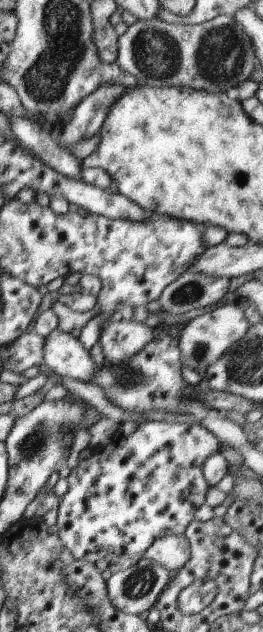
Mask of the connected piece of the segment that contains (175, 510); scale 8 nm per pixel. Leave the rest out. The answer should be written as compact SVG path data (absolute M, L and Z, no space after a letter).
M146 421L137 425L127 438L113 435L105 446L94 448L90 456L77 463L67 475L67 492L56 508L55 525L62 548L75 560L95 564L98 559L114 555L143 554L153 540L165 534L183 535L195 510L204 503L208 484L201 468L207 456L215 452L218 452L217 437L201 424Z

